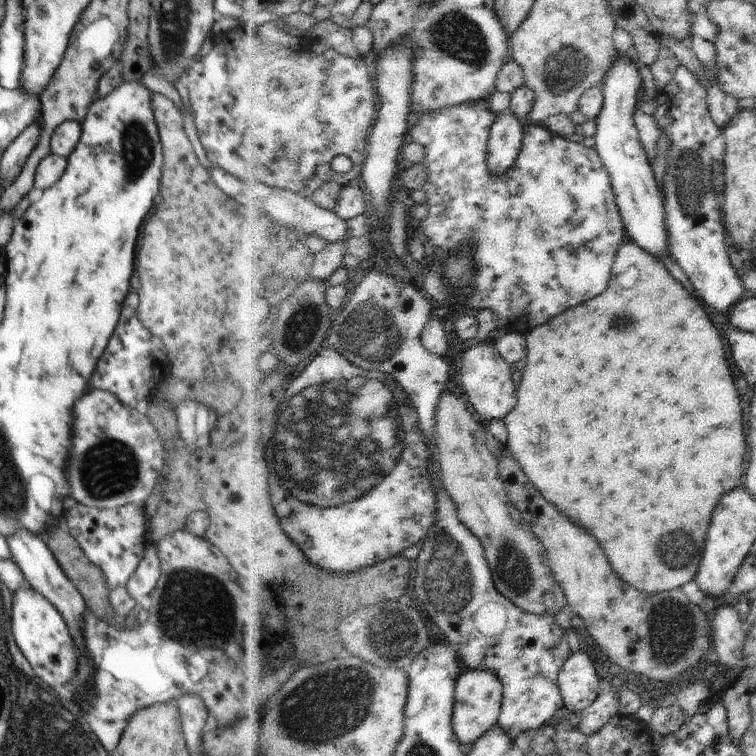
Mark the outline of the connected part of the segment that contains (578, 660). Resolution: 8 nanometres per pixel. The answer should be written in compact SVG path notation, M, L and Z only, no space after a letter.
M587 652L573 654L561 671L560 684L565 706L574 712L593 706L601 696L600 681L596 664Z

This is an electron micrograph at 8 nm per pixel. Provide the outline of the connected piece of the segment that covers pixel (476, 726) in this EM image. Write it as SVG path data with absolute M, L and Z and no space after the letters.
M468 670L457 684L454 727L461 742L474 744L500 723L506 698L506 686L494 670Z

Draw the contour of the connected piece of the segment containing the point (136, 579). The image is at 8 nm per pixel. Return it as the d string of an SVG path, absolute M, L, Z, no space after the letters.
M149 541L144 557L126 584L126 592L130 594L130 598L139 602L156 588L160 574L162 572L160 572L158 550L156 550L156 545Z

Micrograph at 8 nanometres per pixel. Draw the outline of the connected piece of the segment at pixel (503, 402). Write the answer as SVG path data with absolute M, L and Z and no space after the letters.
M485 342L465 352L462 383L476 411L492 420L505 420L518 407L519 386L514 382L512 364L495 345Z

